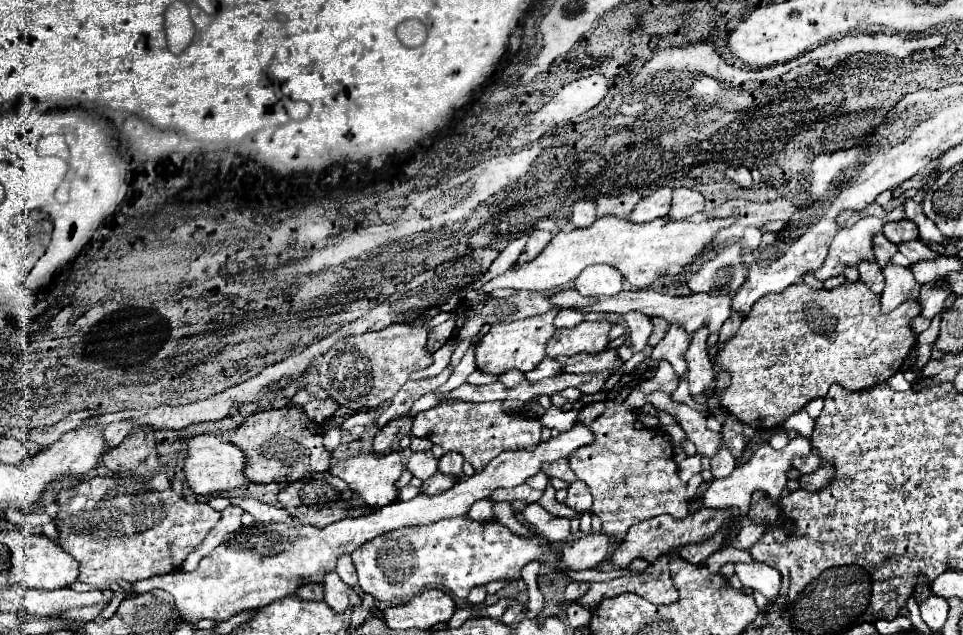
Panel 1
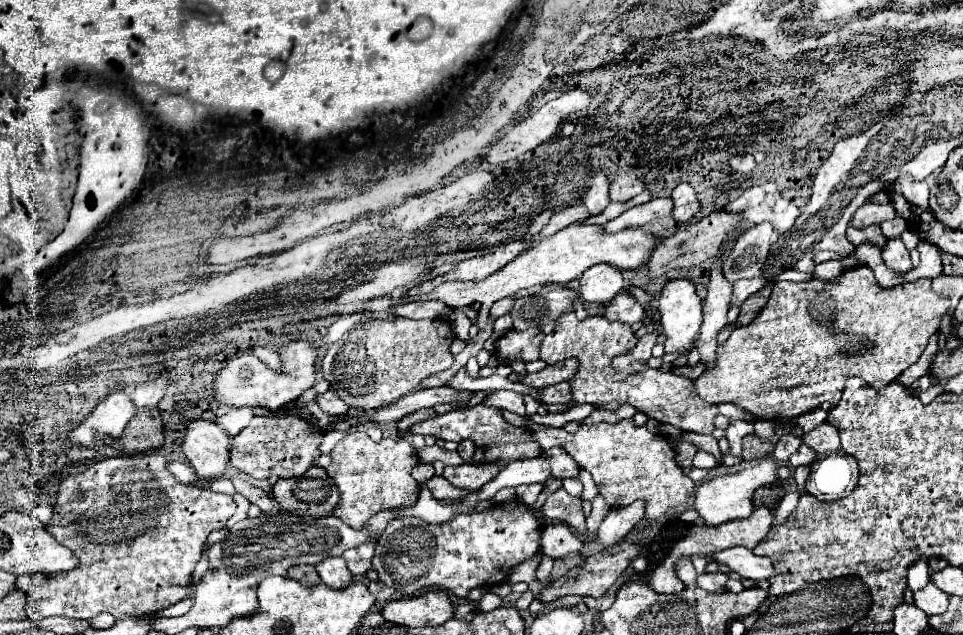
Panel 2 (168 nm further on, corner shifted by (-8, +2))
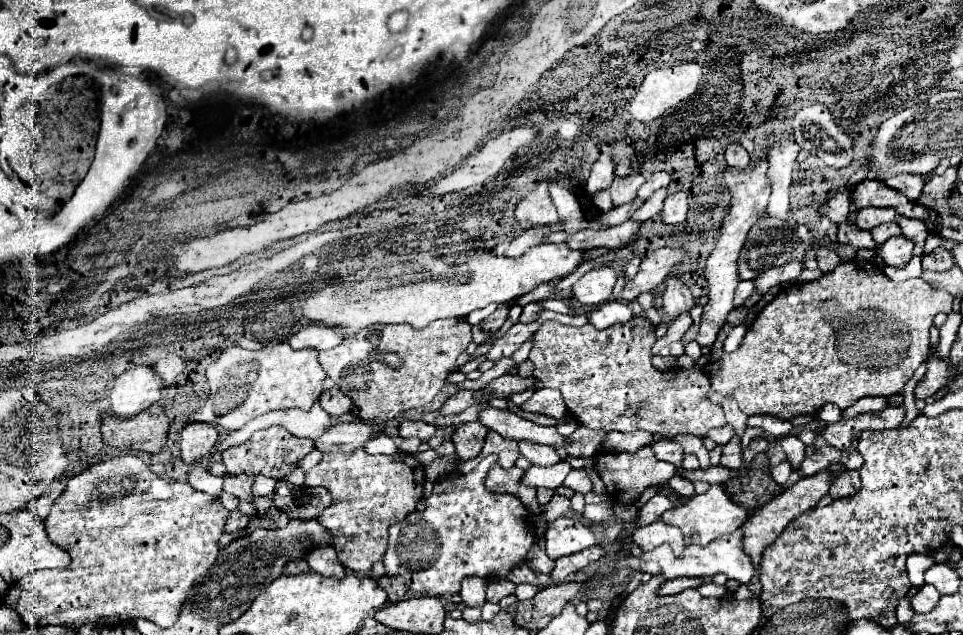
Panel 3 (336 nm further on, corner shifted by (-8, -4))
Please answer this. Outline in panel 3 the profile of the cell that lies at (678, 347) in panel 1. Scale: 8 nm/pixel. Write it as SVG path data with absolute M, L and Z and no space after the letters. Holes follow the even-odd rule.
M668 275L666 289L662 293L662 313L668 317L678 317L680 313L690 311L696 305L690 289L680 281L678 275Z

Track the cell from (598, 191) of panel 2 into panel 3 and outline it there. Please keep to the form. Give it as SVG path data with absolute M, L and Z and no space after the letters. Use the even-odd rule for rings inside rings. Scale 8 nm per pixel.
M602 155L594 165L592 165L592 171L590 171L590 177L586 181L586 191L588 195L596 195L598 191L602 189L608 189L612 185L612 179L614 179L614 161L610 155Z

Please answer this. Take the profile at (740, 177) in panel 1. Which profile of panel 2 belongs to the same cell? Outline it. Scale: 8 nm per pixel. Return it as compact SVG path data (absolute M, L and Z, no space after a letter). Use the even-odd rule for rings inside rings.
M736 155L736 157L730 159L730 167L732 167L734 171L742 173L742 175L748 175L748 173L754 171L756 161L754 161L752 155Z

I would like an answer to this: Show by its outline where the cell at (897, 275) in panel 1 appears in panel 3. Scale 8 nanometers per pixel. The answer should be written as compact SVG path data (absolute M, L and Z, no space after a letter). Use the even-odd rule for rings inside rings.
M896 235L896 237L888 239L884 245L880 245L878 255L886 261L886 265L904 267L912 257L912 247L914 247L914 243L910 239L906 239L904 235Z

